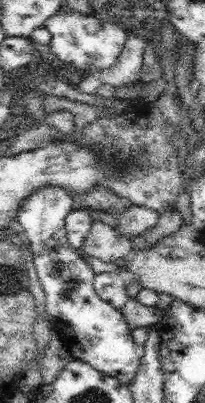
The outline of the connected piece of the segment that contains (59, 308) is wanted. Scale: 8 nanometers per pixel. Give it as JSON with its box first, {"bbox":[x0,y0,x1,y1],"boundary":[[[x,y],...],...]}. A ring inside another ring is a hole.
{"bbox":[16,185,141,384],"boundary":[[[46,185],[40,187],[34,195],[30,195],[21,208],[17,211],[16,220],[24,229],[26,238],[30,241],[29,248],[33,252],[33,262],[37,270],[37,276],[45,293],[45,310],[54,318],[54,329],[59,334],[64,348],[70,351],[71,359],[76,358],[94,366],[98,371],[117,377],[120,383],[132,384],[132,379],[141,363],[140,357],[136,355],[136,343],[132,338],[132,330],[128,327],[126,318],[121,309],[115,308],[105,302],[94,290],[95,273],[84,261],[83,254],[70,245],[66,237],[66,226],[64,219],[72,211],[74,198],[62,187]],[[69,281],[77,281],[77,288],[70,288]]]}

